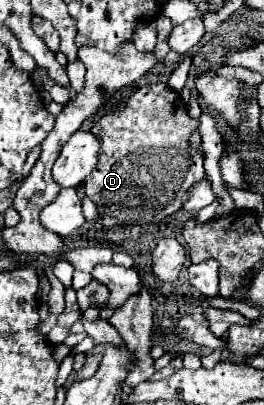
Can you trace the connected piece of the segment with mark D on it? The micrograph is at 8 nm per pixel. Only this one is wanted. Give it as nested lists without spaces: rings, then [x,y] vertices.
[[[162,82],[138,88],[124,108],[102,116],[92,126],[92,134],[100,140],[100,150],[96,168],[86,176],[84,186],[86,194],[98,206],[104,226],[160,222],[182,208],[184,200],[188,200],[188,190],[194,184],[208,180],[204,172],[204,150],[188,146],[188,138],[194,130],[198,130],[198,126],[200,122],[188,116],[188,108],[180,94]]]

